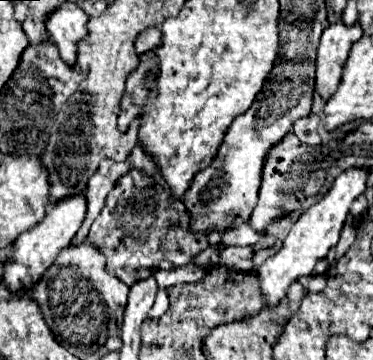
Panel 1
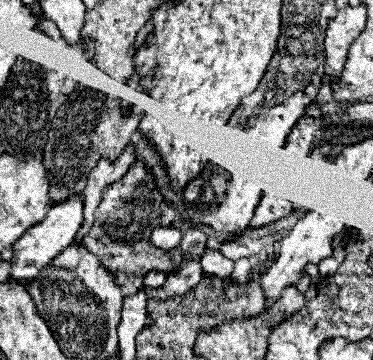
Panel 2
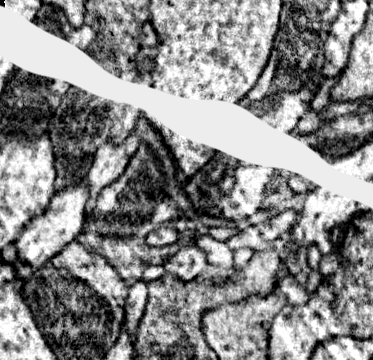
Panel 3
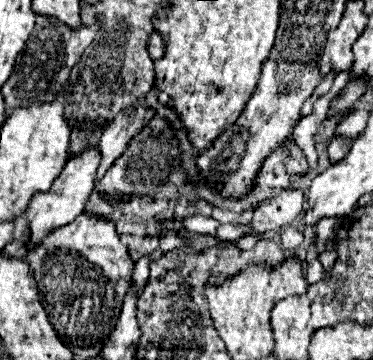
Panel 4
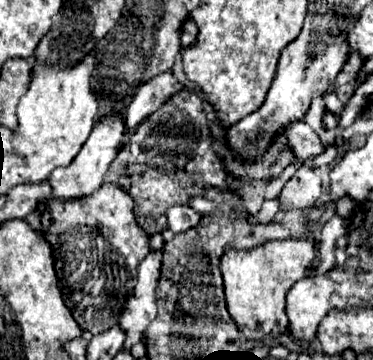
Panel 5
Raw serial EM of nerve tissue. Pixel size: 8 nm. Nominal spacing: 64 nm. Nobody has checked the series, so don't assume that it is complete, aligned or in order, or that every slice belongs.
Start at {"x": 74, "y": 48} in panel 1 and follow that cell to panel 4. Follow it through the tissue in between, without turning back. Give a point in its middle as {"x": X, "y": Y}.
{"x": 57, "y": 0}

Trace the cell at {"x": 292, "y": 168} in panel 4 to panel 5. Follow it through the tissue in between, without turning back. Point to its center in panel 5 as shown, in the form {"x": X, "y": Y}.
{"x": 307, "y": 144}

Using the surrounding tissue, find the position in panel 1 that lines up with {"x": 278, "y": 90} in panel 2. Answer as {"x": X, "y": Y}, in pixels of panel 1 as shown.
{"x": 270, "y": 108}

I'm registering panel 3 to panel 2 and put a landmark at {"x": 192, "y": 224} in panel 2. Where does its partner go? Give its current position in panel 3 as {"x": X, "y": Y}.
{"x": 193, "y": 225}

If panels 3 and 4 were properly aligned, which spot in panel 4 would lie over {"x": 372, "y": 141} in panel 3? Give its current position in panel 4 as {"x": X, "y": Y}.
{"x": 368, "y": 154}

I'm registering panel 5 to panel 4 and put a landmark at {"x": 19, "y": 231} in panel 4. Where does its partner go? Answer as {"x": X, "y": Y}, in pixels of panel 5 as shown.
{"x": 35, "y": 208}

